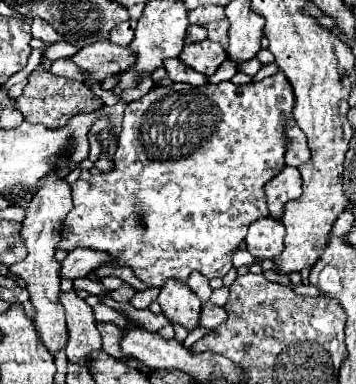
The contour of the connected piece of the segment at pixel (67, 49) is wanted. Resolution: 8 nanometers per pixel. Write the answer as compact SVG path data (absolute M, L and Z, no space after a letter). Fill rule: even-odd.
M57 41L57 43L53 43L53 45L47 45L47 47L43 49L43 55L41 55L41 65L43 65L45 59L55 61L55 59L61 59L61 57L71 57L75 51L77 51L77 49L75 49L73 45L63 43L63 41Z

